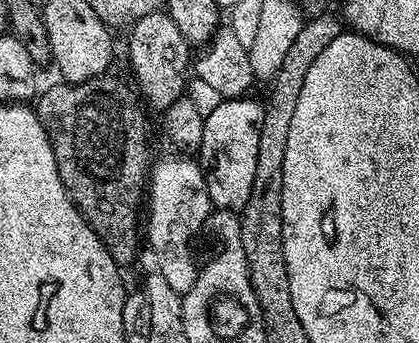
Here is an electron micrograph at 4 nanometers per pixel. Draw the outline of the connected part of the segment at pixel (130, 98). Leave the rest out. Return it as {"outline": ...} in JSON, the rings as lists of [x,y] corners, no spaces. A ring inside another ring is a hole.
{"outline":[[[101,76],[99,78],[91,78],[85,82],[65,82],[57,81],[57,86],[48,86],[39,91],[38,97],[34,102],[36,114],[42,120],[42,124],[48,130],[48,139],[52,142],[54,148],[54,160],[58,164],[58,176],[62,176],[62,184],[66,188],[66,192],[70,196],[70,200],[82,212],[82,216],[90,224],[90,228],[94,228],[94,232],[102,240],[102,244],[110,252],[110,256],[121,268],[127,268],[136,258],[140,246],[142,250],[142,203],[146,198],[146,179],[150,174],[150,157],[148,158],[148,130],[144,127],[144,114],[140,111],[142,107],[141,99],[138,97],[137,91],[131,85],[128,86],[120,78],[112,78],[113,76]]]}

